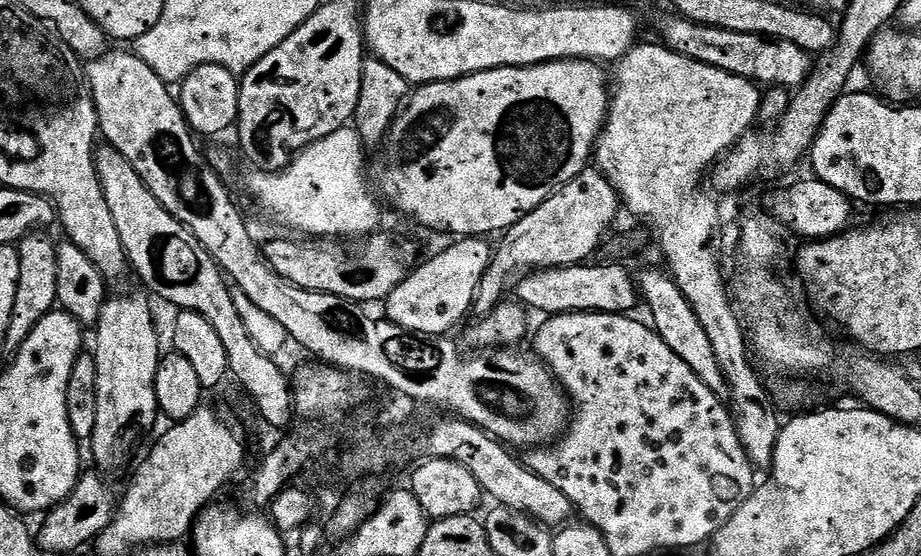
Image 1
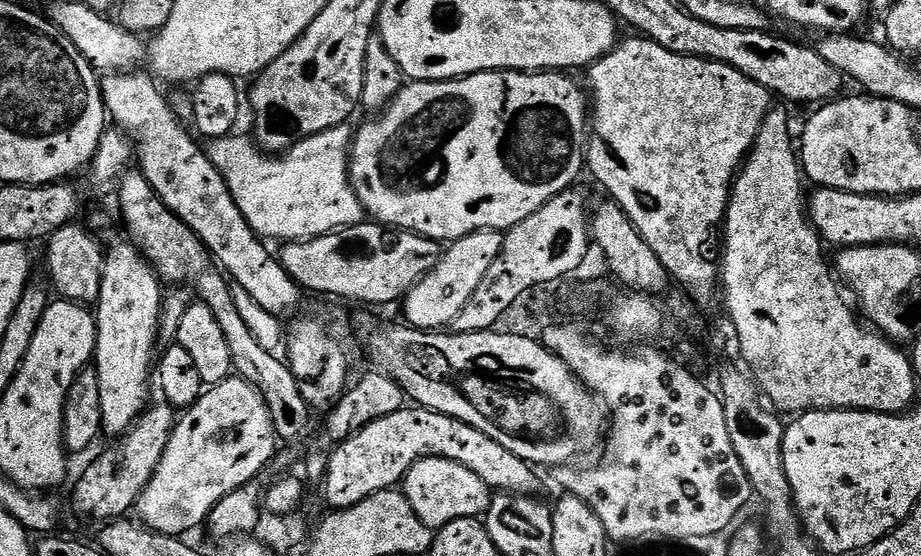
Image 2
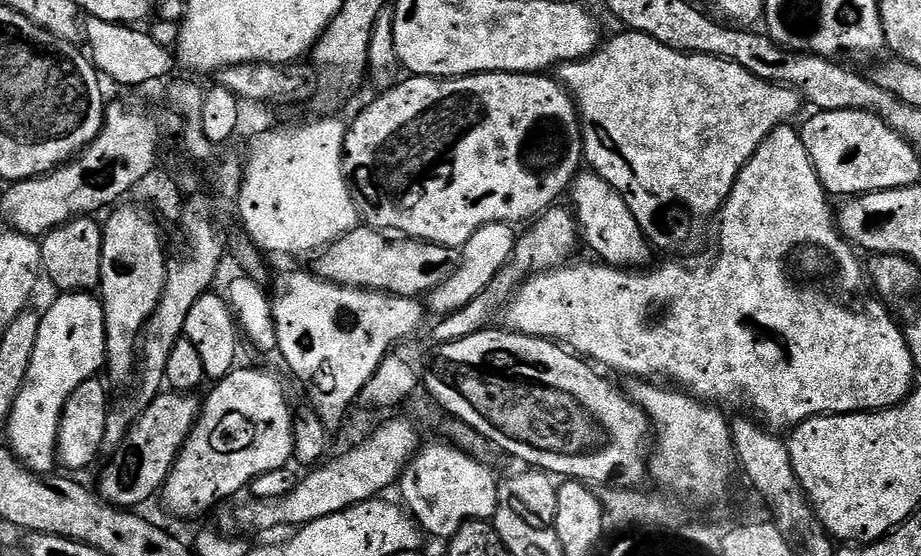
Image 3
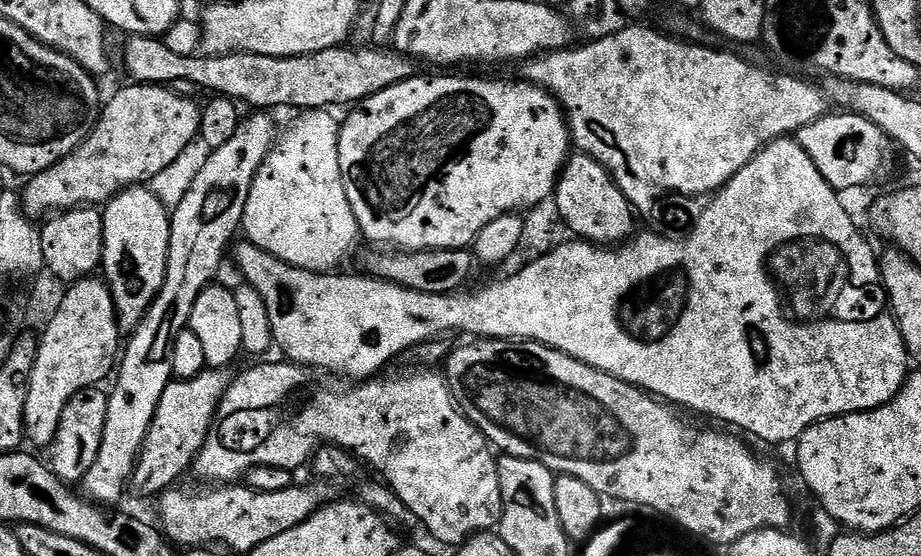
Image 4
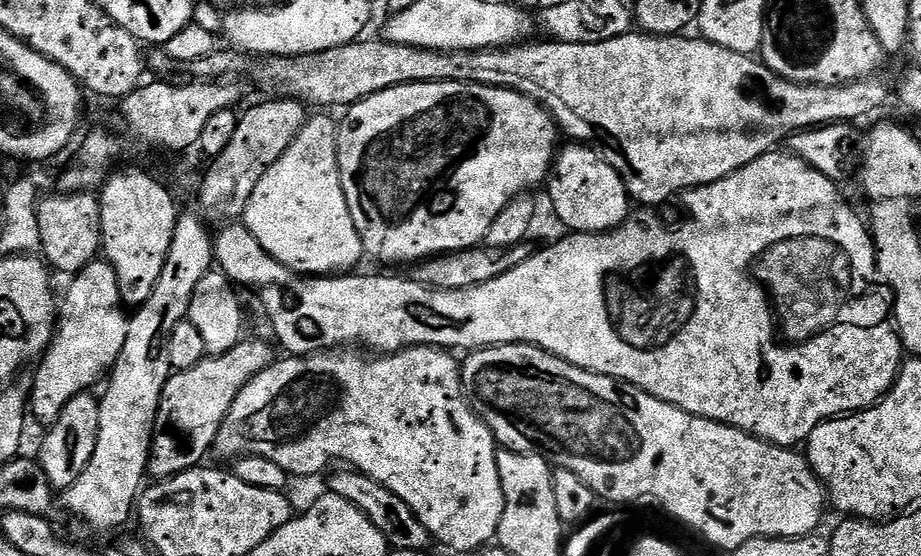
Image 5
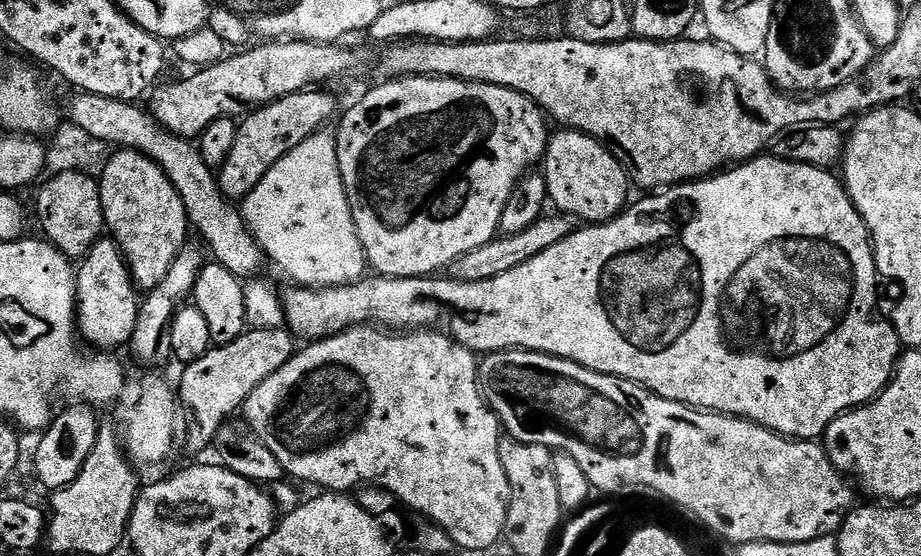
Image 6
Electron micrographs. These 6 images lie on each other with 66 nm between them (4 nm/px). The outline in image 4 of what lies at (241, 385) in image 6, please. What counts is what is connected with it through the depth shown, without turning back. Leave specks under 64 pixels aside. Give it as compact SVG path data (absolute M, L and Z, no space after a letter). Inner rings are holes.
M207 368L190 380L173 379L168 384L140 448L130 481L133 489L142 490L146 496L158 496L173 487L179 481L177 479L191 469L212 428L221 398L231 384L232 376L229 374L225 369Z

